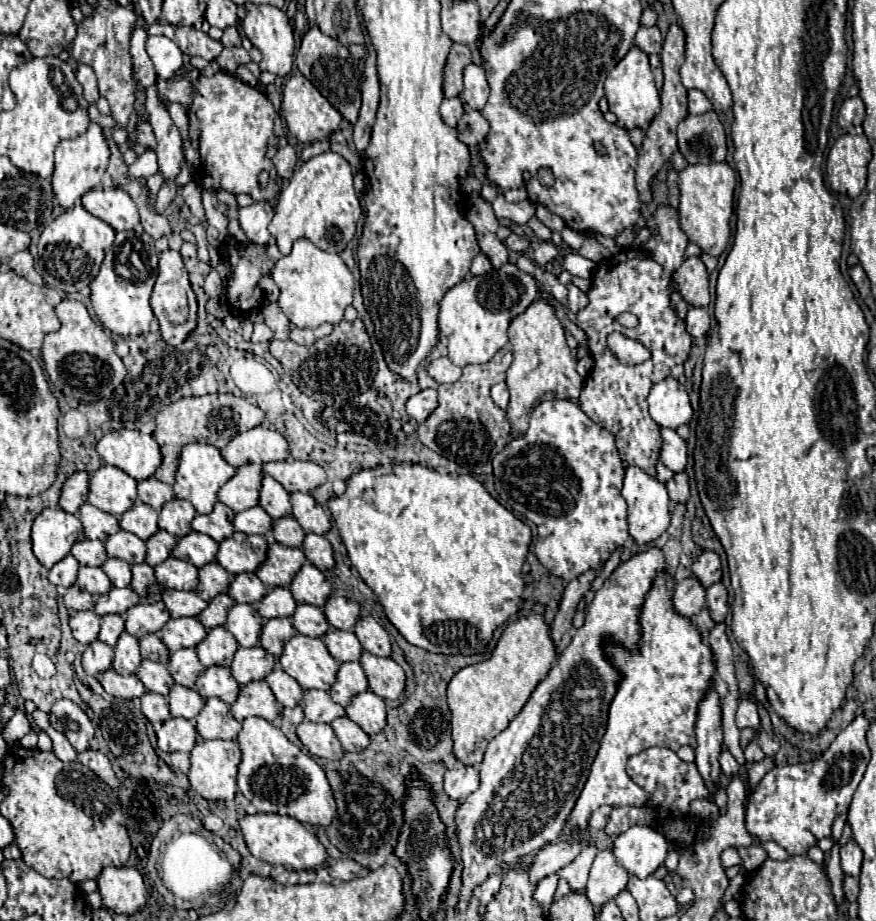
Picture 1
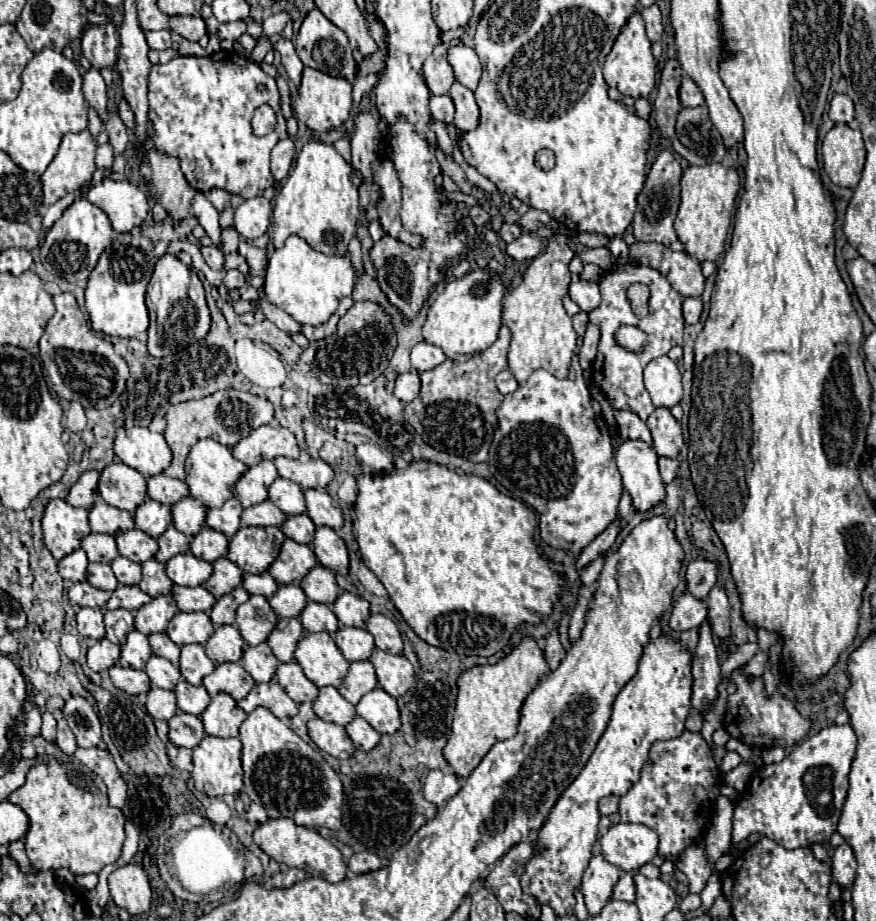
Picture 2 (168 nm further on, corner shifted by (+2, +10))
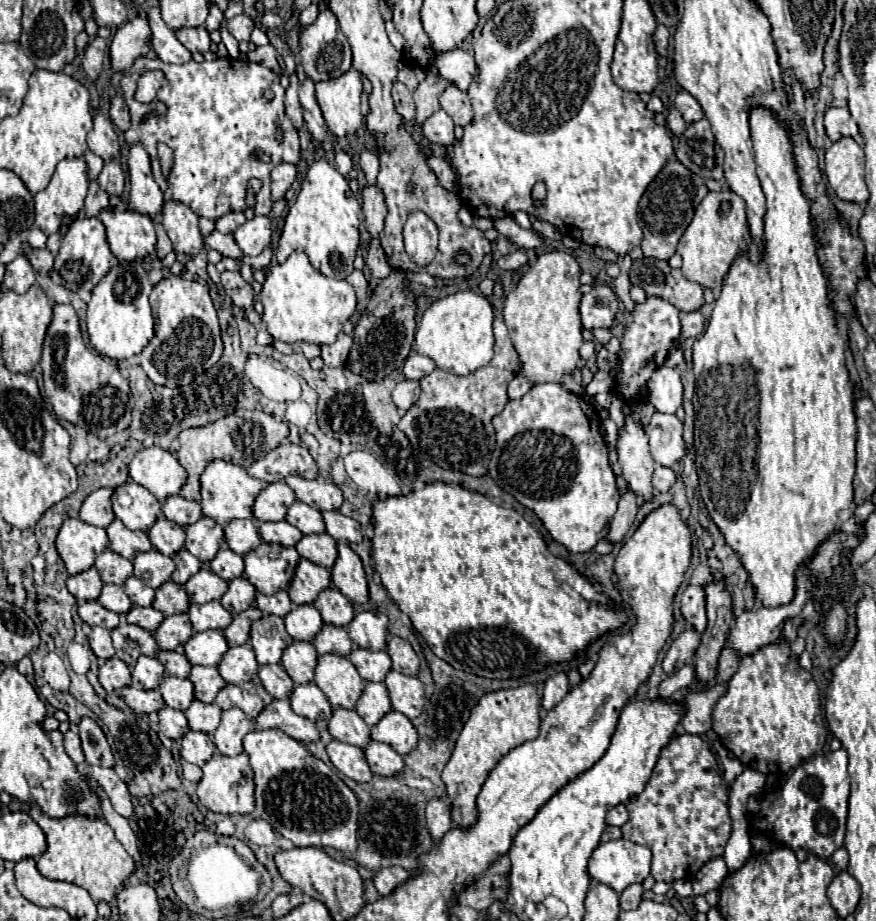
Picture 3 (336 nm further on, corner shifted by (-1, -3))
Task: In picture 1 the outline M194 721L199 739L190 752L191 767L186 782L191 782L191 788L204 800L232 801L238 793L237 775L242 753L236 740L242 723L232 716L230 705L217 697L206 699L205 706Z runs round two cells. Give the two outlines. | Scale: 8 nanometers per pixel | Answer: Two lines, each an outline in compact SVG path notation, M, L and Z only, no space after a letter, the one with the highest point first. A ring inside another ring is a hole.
M220 698L206 699L205 706L194 719L198 737L205 740L237 740L242 723L235 720L227 705Z
M198 739L190 752L189 780L191 788L208 801L232 801L238 793L237 775L242 759L241 749L235 740Z

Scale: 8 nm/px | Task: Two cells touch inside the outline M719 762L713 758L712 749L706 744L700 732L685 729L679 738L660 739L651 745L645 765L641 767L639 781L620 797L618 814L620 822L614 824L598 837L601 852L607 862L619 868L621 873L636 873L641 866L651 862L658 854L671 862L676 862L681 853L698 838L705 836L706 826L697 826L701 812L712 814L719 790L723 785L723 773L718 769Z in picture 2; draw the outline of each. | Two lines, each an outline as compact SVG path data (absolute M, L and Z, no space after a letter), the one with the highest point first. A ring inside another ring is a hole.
M685 729L679 738L656 741L641 767L639 781L620 797L620 822L641 823L653 828L659 836L658 854L676 862L689 845L705 836L706 826L699 828L697 822L707 806L707 816L712 814L715 801L720 796L723 773L718 765L700 732Z
M619 822L598 840L605 860L617 866L621 873L636 873L658 855L659 836L645 824Z

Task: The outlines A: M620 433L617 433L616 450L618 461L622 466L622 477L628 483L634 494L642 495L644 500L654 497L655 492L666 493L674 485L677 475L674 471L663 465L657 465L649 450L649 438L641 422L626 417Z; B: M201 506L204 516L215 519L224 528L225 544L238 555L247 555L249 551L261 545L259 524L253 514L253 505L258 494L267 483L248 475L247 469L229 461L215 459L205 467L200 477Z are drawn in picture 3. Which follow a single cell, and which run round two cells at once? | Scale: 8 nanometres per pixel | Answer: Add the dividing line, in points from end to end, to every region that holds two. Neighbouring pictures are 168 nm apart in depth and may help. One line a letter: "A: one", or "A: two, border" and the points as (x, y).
A: two, border (657, 465), (651, 474), (651, 485), (655, 491)
B: two, border (254, 520), (251, 518), (234, 518), (225, 528)

